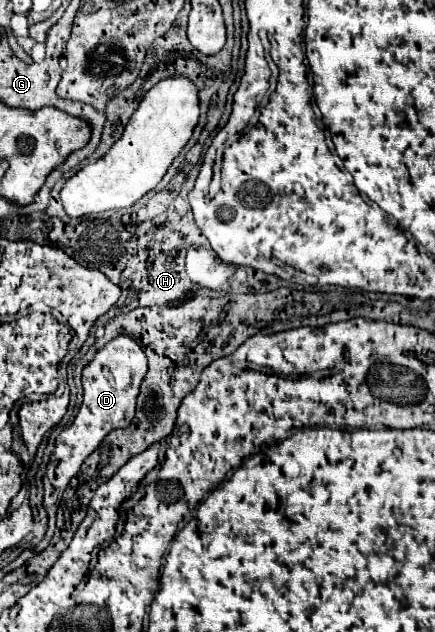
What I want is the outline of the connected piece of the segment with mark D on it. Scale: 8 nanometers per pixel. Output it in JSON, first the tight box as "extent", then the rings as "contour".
{"extent":[36,336,148,550],"contour":[[[118,336],[112,342],[108,342],[94,360],[84,368],[82,372],[82,386],[84,386],[84,402],[74,418],[74,422],[60,432],[56,438],[56,448],[50,458],[50,466],[46,468],[46,474],[42,478],[44,484],[44,508],[48,512],[48,530],[44,540],[36,546],[38,550],[44,550],[56,530],[56,510],[60,506],[62,494],[68,488],[68,482],[80,472],[82,462],[102,444],[102,440],[116,428],[128,428],[134,410],[136,410],[136,398],[140,394],[140,384],[146,378],[148,372],[148,360],[140,346],[128,338]]]}

